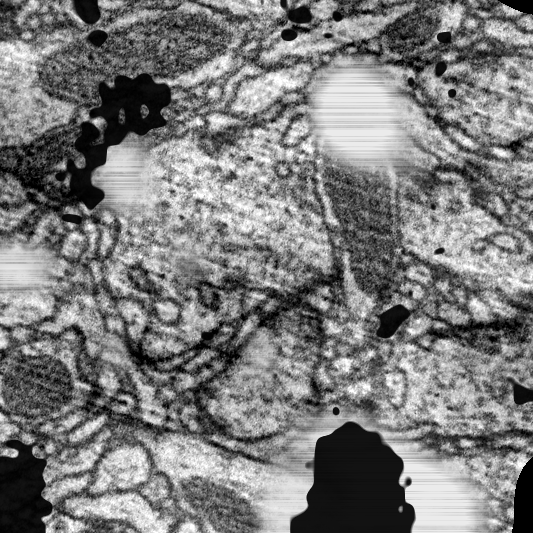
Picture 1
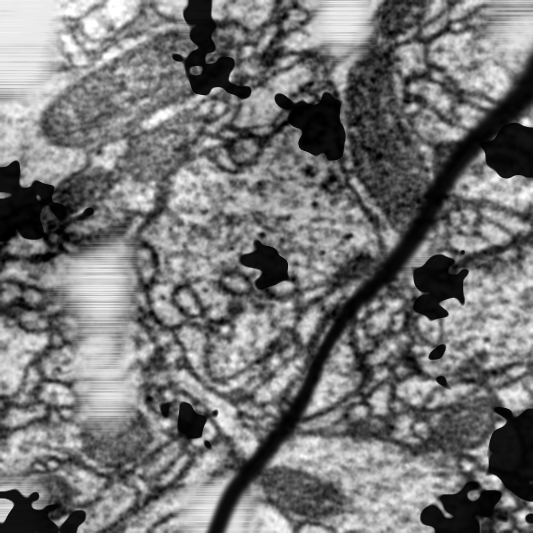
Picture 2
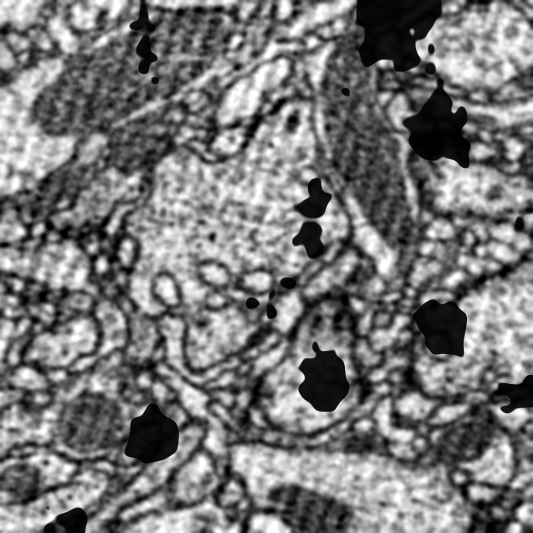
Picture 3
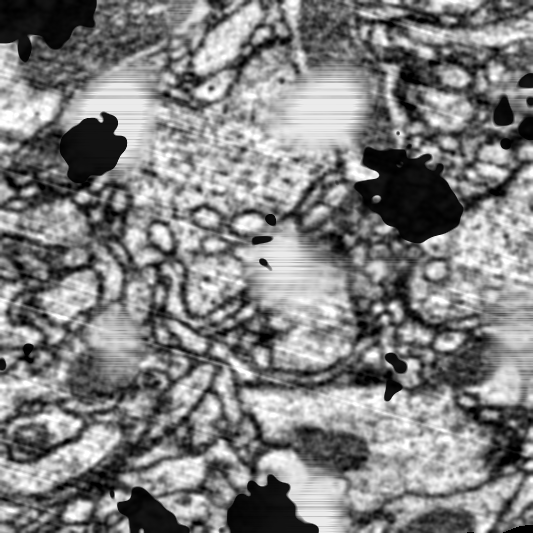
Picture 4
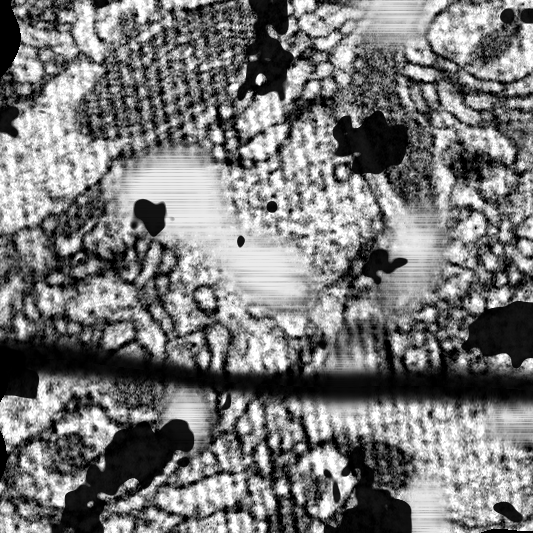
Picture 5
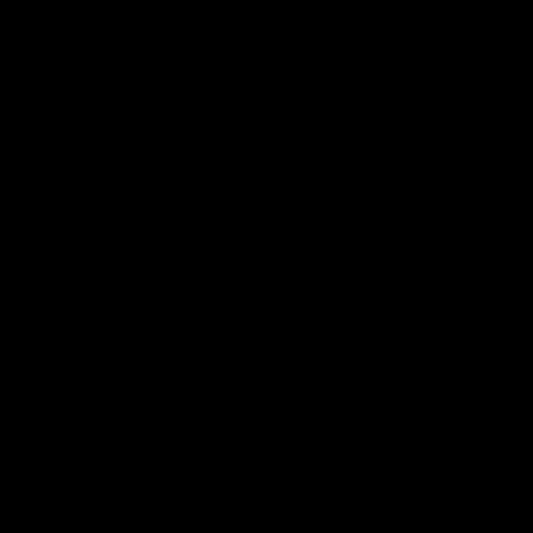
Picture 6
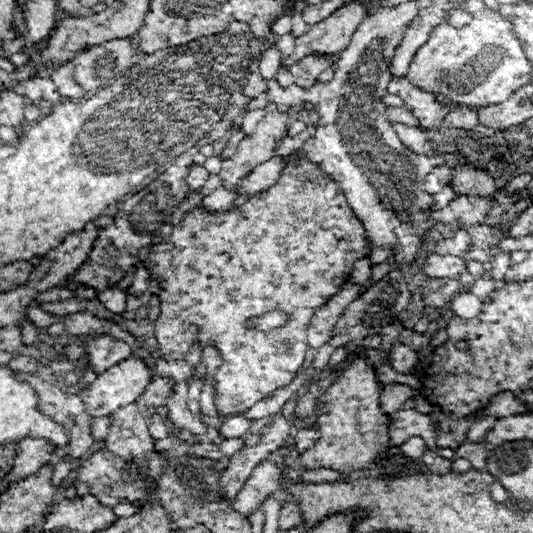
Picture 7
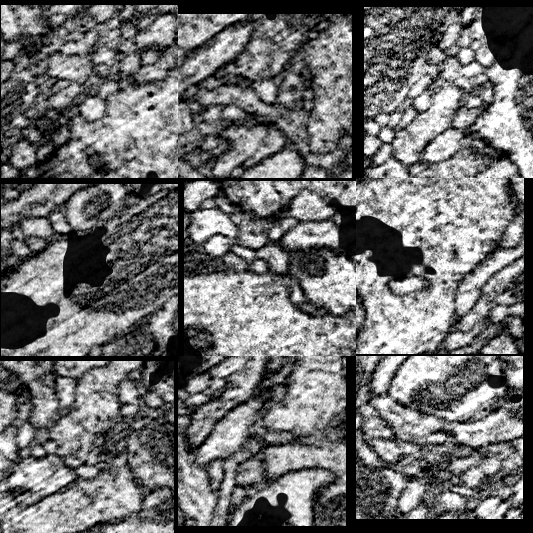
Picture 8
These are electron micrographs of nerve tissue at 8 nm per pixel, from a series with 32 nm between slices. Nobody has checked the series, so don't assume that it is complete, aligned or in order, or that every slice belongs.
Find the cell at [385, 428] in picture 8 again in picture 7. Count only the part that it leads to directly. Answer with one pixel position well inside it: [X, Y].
[395, 115]

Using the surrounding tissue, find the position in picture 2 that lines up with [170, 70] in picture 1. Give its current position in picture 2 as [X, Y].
[170, 95]

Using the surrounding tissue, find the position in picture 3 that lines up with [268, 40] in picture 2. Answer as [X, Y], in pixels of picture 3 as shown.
[253, 31]

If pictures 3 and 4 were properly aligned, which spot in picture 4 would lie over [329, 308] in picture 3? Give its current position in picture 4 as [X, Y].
[325, 243]

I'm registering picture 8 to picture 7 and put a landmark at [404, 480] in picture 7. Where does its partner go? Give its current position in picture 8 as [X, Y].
[203, 277]

